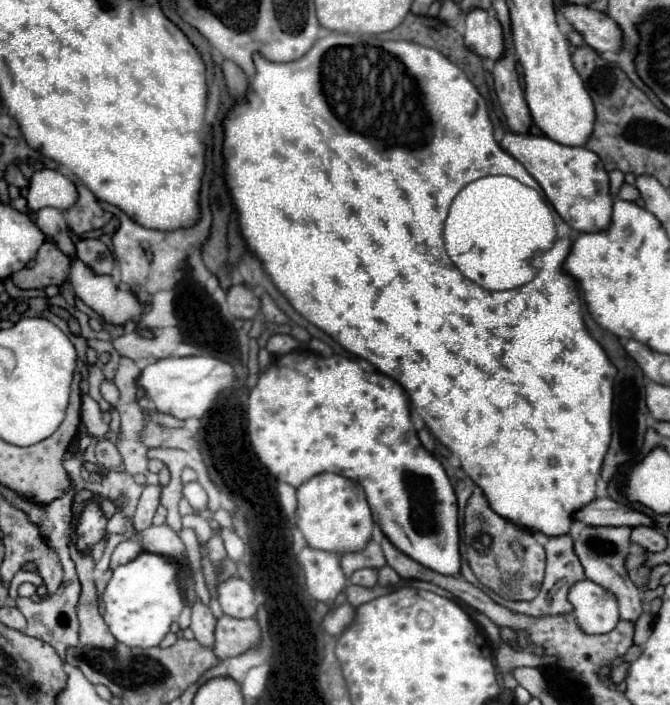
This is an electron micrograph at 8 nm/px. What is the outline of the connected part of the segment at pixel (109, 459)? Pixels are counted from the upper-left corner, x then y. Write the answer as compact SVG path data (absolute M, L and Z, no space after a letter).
M100 440L100 444L96 444L96 458L98 464L104 466L106 470L120 470L122 462L120 462L120 454L116 450L116 446L110 440Z

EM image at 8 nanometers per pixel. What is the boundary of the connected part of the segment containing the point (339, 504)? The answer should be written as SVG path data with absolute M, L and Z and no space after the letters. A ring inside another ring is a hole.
M316 474L314 478L310 478L302 486L298 486L296 498L298 498L298 506L294 512L296 528L304 534L310 548L344 554L344 552L356 552L356 548L364 548L364 544L368 544L370 534L372 534L372 516L370 516L370 508L368 508L364 490L358 482L342 478L338 474Z

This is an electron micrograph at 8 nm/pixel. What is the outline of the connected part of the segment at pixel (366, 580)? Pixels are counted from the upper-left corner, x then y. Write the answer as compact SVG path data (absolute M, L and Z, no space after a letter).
M362 568L350 576L350 584L366 586L366 588L376 586L376 580L378 580L378 572L374 568Z

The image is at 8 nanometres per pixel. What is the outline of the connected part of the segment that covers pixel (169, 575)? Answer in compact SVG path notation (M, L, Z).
M142 552L136 560L114 570L112 580L102 594L102 602L104 622L118 642L132 648L152 648L162 642L172 620L178 620L182 610L182 594L176 584L176 574L178 564L152 552Z

